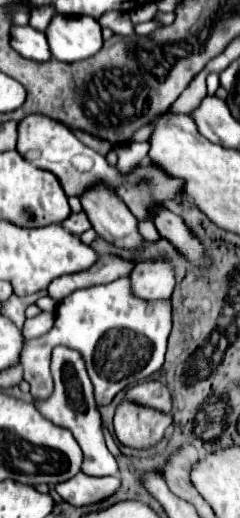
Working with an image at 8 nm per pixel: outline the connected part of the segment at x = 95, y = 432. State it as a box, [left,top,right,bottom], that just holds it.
[34,346,116,476]

